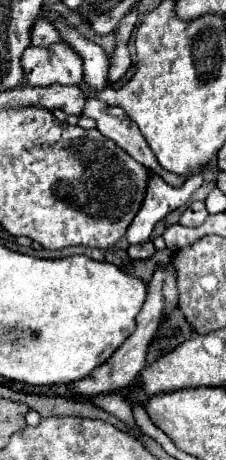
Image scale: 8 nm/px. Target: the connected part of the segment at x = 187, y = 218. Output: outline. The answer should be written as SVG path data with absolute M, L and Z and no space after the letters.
M192 202L186 212L182 214L180 218L180 224L182 226L188 226L188 228L196 228L200 224L204 224L204 220L208 218L208 210L204 206L204 202Z

